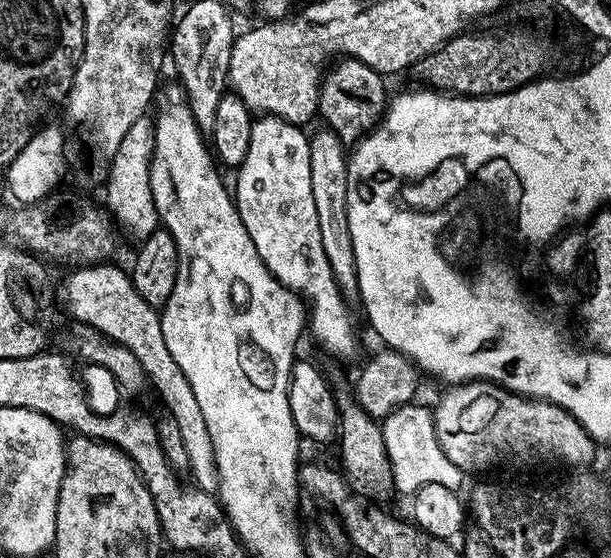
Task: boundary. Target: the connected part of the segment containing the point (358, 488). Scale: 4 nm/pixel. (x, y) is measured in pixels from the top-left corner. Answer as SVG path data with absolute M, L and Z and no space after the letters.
M334 362L324 375L334 387L334 401L338 407L338 423L340 425L340 445L342 444L341 471L348 481L349 487L358 496L369 498L374 502L382 502L394 488L393 466L390 464L388 450L385 448L382 424L367 414L354 397L351 381L346 381L346 372L341 363Z

